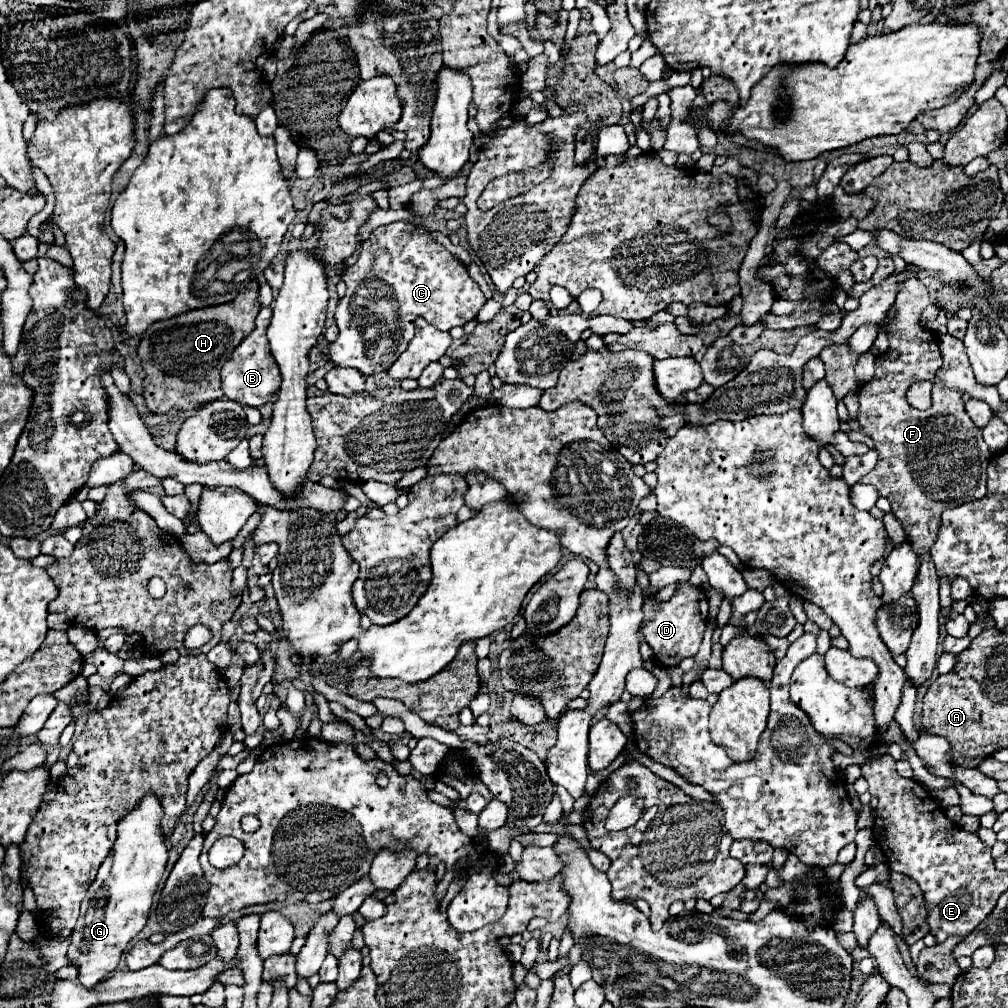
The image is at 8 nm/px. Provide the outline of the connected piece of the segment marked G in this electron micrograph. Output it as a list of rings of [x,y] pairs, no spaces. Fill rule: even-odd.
[[[148,792],[136,806],[118,822],[118,838],[114,848],[100,864],[100,870],[86,890],[76,928],[70,936],[68,956],[80,970],[82,986],[96,986],[116,970],[128,942],[144,928],[156,886],[164,874],[168,848],[162,832],[164,808],[154,792]]]

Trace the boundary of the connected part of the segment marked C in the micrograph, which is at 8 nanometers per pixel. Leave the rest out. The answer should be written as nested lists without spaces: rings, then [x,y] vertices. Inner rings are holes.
[[[406,222],[378,226],[370,234],[368,242],[366,240],[362,242],[356,264],[344,270],[342,280],[348,290],[346,296],[338,302],[338,308],[334,312],[340,334],[334,344],[328,344],[324,348],[324,352],[330,356],[330,360],[336,366],[352,366],[362,374],[376,374],[388,370],[388,366],[396,360],[396,356],[400,356],[400,352],[404,352],[404,348],[412,340],[414,320],[418,316],[424,316],[438,330],[450,330],[452,326],[464,326],[468,320],[476,318],[476,314],[486,302],[482,290],[470,278],[467,266],[460,264],[456,258],[452,258],[450,252],[446,252],[440,244],[436,244],[426,230],[422,228],[418,230]],[[444,268],[452,274],[442,276]]]

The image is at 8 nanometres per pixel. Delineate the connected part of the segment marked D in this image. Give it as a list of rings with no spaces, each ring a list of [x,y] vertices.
[[[640,572],[638,576],[638,584],[644,592],[644,622],[640,626],[640,634],[644,636],[644,640],[650,644],[650,648],[654,650],[654,658],[670,668],[670,666],[678,666],[684,658],[694,656],[700,648],[704,630],[706,630],[706,620],[708,620],[708,598],[704,594],[704,590],[690,586],[688,582],[680,584],[674,592],[674,596],[668,602],[660,602],[654,594],[648,594],[648,574]]]

